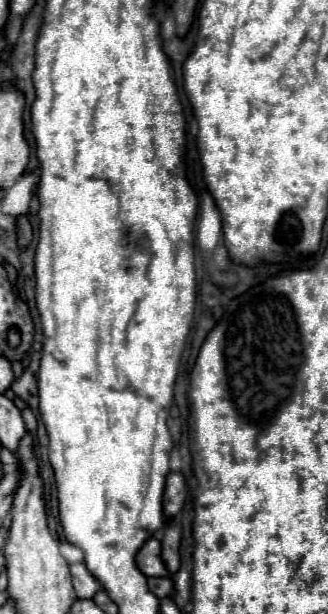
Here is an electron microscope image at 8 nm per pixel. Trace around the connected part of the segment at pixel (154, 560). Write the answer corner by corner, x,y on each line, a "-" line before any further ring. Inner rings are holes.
149,538
139,550
137,566
145,576
169,576
169,570
161,560
161,544
157,538

